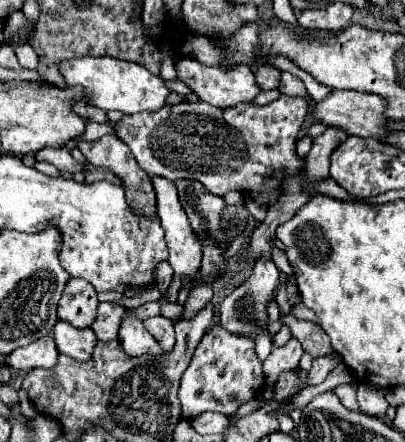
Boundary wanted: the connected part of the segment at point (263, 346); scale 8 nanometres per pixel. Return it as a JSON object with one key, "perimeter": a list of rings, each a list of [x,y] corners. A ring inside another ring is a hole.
{"perimeter":[[[257,337],[255,345],[257,345],[257,347],[255,347],[255,351],[257,351],[259,359],[261,359],[261,361],[265,361],[265,359],[269,357],[271,349],[273,349],[273,343],[271,343],[271,339],[269,339],[269,337]]]}

